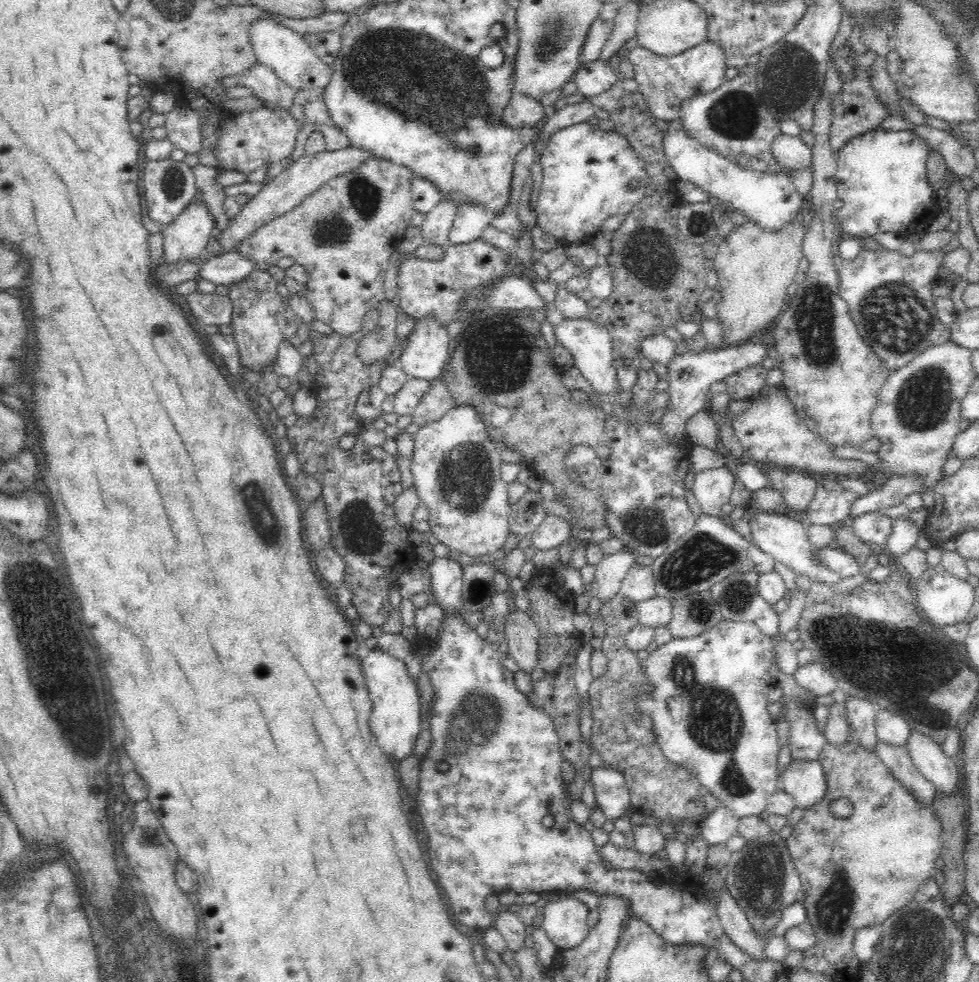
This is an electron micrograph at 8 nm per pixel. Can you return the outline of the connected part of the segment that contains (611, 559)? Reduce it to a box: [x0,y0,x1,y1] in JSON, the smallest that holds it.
[587,550,634,604]

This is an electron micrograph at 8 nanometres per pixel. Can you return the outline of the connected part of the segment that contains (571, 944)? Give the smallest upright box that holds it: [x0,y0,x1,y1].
[541,898,589,950]

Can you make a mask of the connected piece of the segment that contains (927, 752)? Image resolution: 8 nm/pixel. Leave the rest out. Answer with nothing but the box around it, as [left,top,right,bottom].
[904,731,961,795]

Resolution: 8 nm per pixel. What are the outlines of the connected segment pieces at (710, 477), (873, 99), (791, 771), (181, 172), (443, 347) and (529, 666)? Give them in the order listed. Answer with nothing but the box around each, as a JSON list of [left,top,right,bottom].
[[692,466,736,517],[829,70,892,152],[780,760,827,809],[141,159,197,232],[399,319,454,380],[505,605,539,673]]

